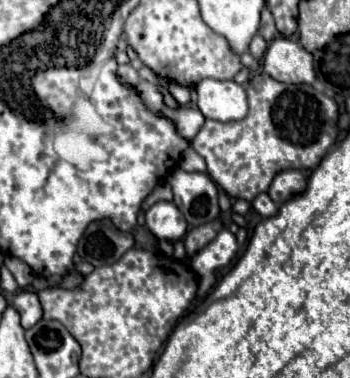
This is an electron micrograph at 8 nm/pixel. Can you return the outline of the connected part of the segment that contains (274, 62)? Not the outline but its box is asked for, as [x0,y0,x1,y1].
[263,36,315,84]

